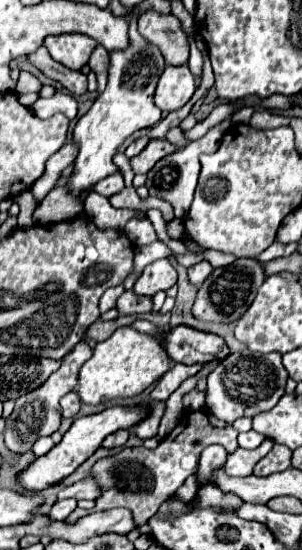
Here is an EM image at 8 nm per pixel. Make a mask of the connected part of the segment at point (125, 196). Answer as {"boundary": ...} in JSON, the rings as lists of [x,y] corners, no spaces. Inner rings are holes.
{"boundary":[[[125,187],[123,191],[115,193],[111,199],[111,205],[117,207],[117,209],[133,209],[133,211],[147,211],[151,207],[159,209],[165,217],[165,221],[171,221],[173,219],[173,207],[167,203],[167,201],[161,201],[157,197],[147,197],[147,199],[141,199],[137,193],[135,193],[135,187]]]}

